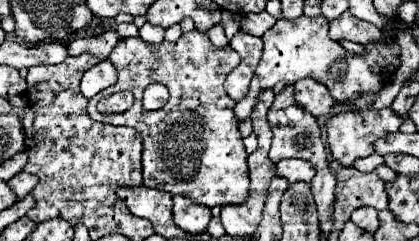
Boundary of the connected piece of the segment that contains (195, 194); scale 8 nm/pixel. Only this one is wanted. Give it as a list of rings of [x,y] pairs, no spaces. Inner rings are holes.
[[[186,32],[180,36],[176,42],[162,42],[162,44],[148,44],[142,38],[122,38],[116,48],[110,52],[108,60],[114,64],[118,70],[118,82],[108,90],[108,94],[120,92],[120,90],[130,90],[136,98],[130,110],[122,114],[112,114],[104,116],[96,110],[96,104],[100,100],[100,94],[90,98],[88,104],[88,114],[96,122],[106,122],[114,126],[130,126],[140,132],[144,140],[144,152],[142,152],[142,164],[144,164],[144,186],[146,188],[156,188],[174,194],[184,194],[190,196],[196,204],[204,204],[208,208],[212,206],[226,206],[226,204],[240,204],[248,196],[248,166],[246,166],[246,150],[242,144],[242,136],[238,132],[238,120],[234,118],[234,106],[236,102],[230,100],[224,92],[224,80],[226,76],[240,64],[240,56],[230,48],[214,48],[208,40],[208,36],[202,32]],[[160,82],[170,90],[170,100],[156,112],[148,112],[142,108],[142,92],[148,84]]]

